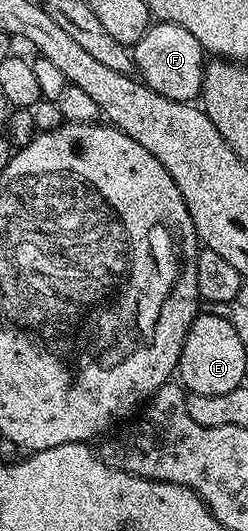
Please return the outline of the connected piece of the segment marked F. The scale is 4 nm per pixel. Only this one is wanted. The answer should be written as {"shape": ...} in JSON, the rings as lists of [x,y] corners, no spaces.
{"shape":[[[165,21],[149,24],[142,39],[138,39],[138,43],[131,46],[130,52],[139,80],[158,91],[158,95],[189,103],[195,102],[201,96],[206,54],[198,39],[194,39],[194,35],[186,31],[186,27],[178,27]]]}

